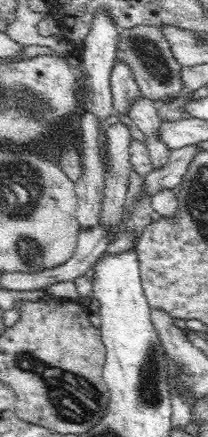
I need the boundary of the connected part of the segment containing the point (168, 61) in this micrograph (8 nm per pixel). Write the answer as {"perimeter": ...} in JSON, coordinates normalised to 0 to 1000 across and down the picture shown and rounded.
{"perimeter":[[[663,57],[572,71],[563,130],[635,160],[692,224],[740,233],[788,231],[798,222],[846,224],[880,204],[865,172],[870,149],[832,128],[817,101],[764,62]]]}

